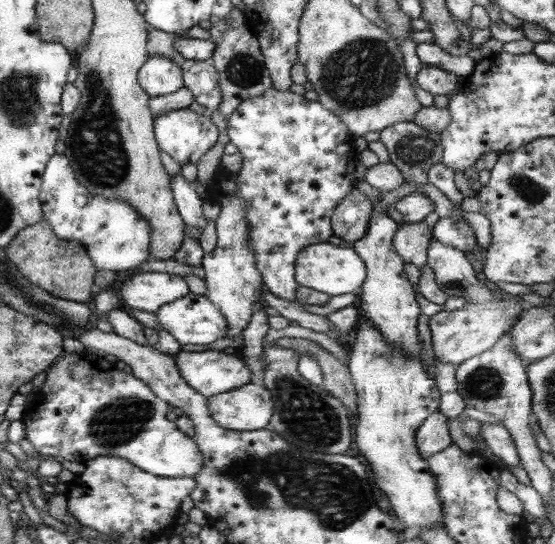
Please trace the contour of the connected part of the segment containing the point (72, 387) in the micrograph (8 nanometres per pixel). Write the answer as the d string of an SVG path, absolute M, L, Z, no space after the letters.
M90 348L79 353L64 352L51 366L46 369L47 376L41 390L27 402L20 419L25 425L26 438L40 455L83 464L97 456L119 456L159 477L196 477L203 470L204 454L196 441L165 417L171 406L157 397L147 382L115 367L101 369L101 353Z

